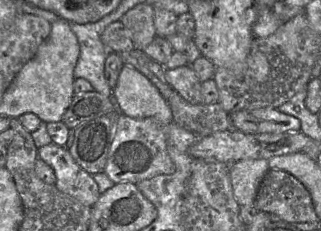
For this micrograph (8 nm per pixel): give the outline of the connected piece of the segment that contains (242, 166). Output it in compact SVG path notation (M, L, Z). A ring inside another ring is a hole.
M246 159L230 164L231 185L239 206L254 206L261 181L269 170L267 159Z

